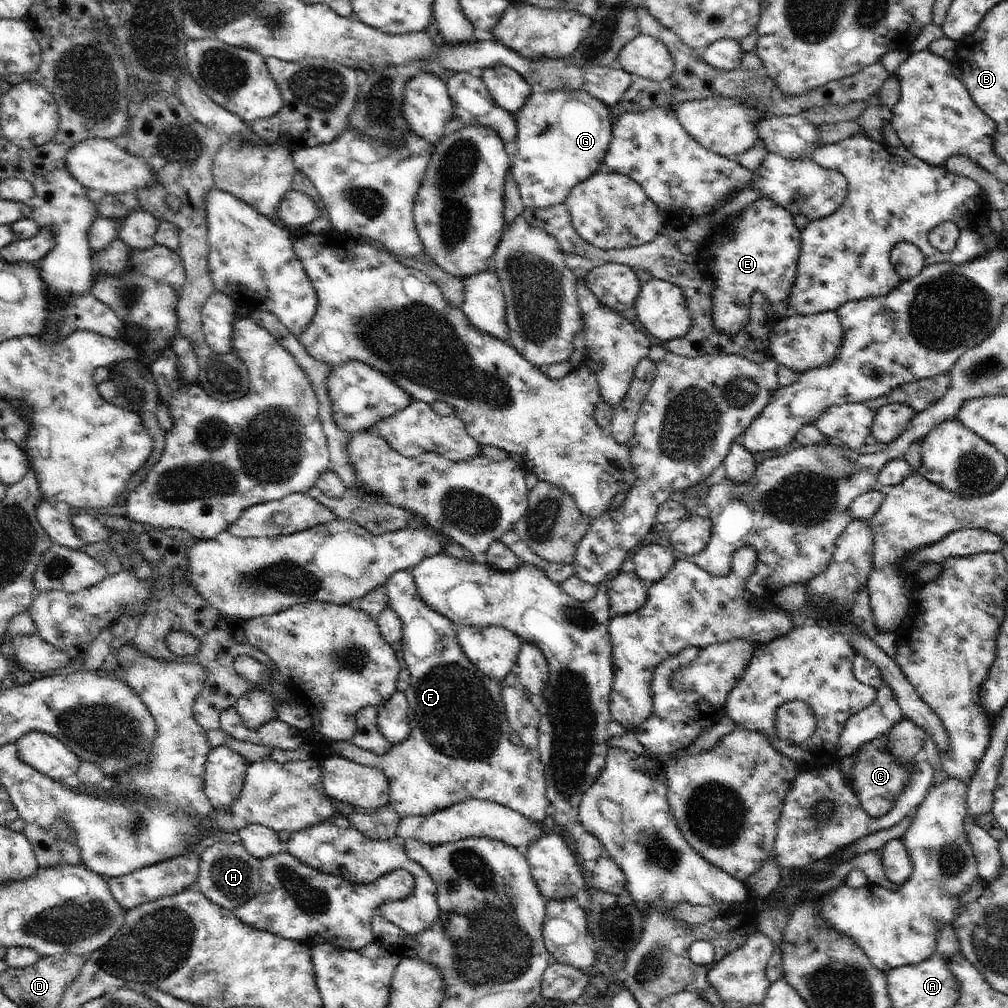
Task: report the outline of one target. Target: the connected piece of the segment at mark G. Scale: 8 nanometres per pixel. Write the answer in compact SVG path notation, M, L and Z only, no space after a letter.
M552 90L552 92L540 92L532 93L530 98L524 104L524 108L516 114L516 128L518 134L516 134L515 142L510 148L511 153L511 167L509 172L512 172L514 176L514 182L518 184L518 190L525 207L534 208L546 208L552 205L563 203L568 194L572 192L572 188L585 180L588 180L590 176L594 176L598 171L604 169L603 160L608 152L608 147L610 146L610 141L612 140L612 125L613 118L611 117L610 108L605 104L602 104L598 98L593 98L584 92L584 90Z

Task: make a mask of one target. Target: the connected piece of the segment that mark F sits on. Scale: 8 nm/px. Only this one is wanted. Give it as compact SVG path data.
M408 569L395 572L386 581L386 590L389 606L400 616L403 624L401 642L397 647L403 652L411 678L410 686L404 692L408 701L410 733L404 742L392 744L390 752L386 754L374 754L344 740L327 741L330 750L358 764L380 768L390 784L390 802L384 808L394 810L398 814L428 816L436 810L444 810L452 804L477 797L508 806L530 820L543 821L548 807L551 806L546 796L544 764L540 760L538 750L528 750L526 746L517 746L510 741L511 728L501 695L503 682L486 676L466 658L458 644L458 629L454 622L448 616L434 612L420 598L414 584L414 576Z

